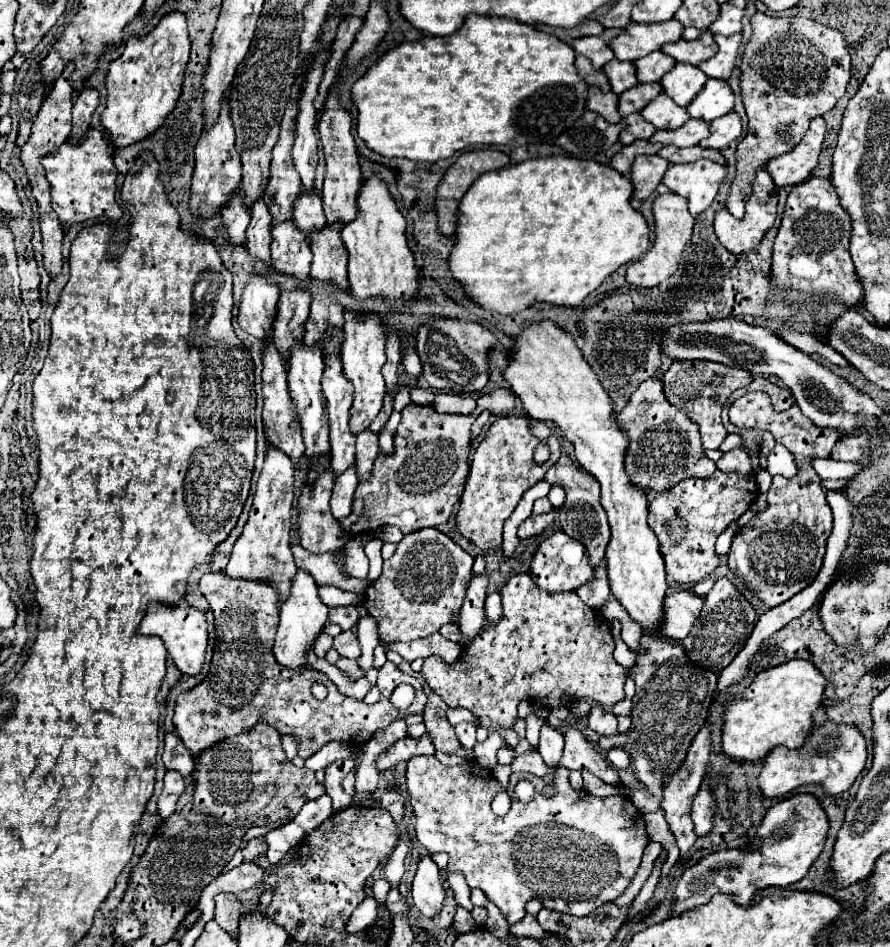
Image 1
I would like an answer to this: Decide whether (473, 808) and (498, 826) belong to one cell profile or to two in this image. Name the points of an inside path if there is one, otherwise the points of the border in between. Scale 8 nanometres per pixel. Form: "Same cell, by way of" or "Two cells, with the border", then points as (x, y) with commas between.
Same cell, by way of (489, 824)

